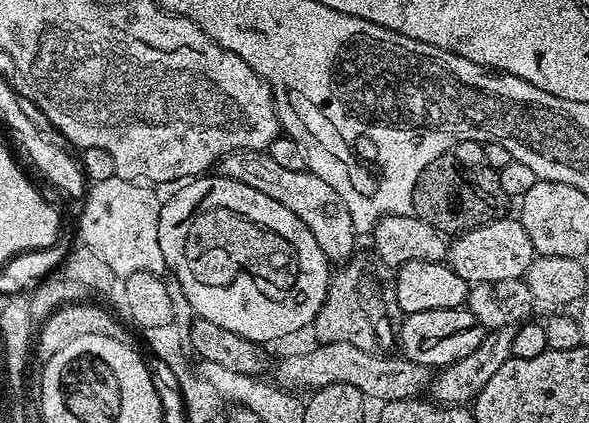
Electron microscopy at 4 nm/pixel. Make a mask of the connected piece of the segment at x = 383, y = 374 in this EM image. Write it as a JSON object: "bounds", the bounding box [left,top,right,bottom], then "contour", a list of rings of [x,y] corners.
{"bounds":[275,343,433,403],"contour":[[[322,343],[316,344],[314,346],[316,349],[311,349],[308,351],[308,353],[291,353],[288,355],[287,358],[284,359],[283,362],[280,363],[279,366],[276,367],[275,369],[275,377],[280,386],[282,386],[283,389],[287,391],[303,391],[299,389],[307,389],[306,391],[314,391],[321,389],[325,387],[327,384],[333,384],[333,383],[349,383],[350,386],[357,387],[358,391],[361,391],[365,398],[370,399],[372,402],[373,400],[379,401],[378,403],[386,403],[388,401],[405,401],[408,399],[415,399],[420,396],[419,393],[428,388],[431,383],[431,379],[433,376],[433,369],[432,366],[429,365],[422,365],[421,363],[413,363],[412,361],[409,360],[408,357],[404,357],[402,355],[396,355],[396,357],[387,357],[391,355],[384,355],[382,352],[378,353],[370,353],[369,351],[361,351],[361,347],[353,347],[349,343],[329,343],[328,345],[324,345]]]}

